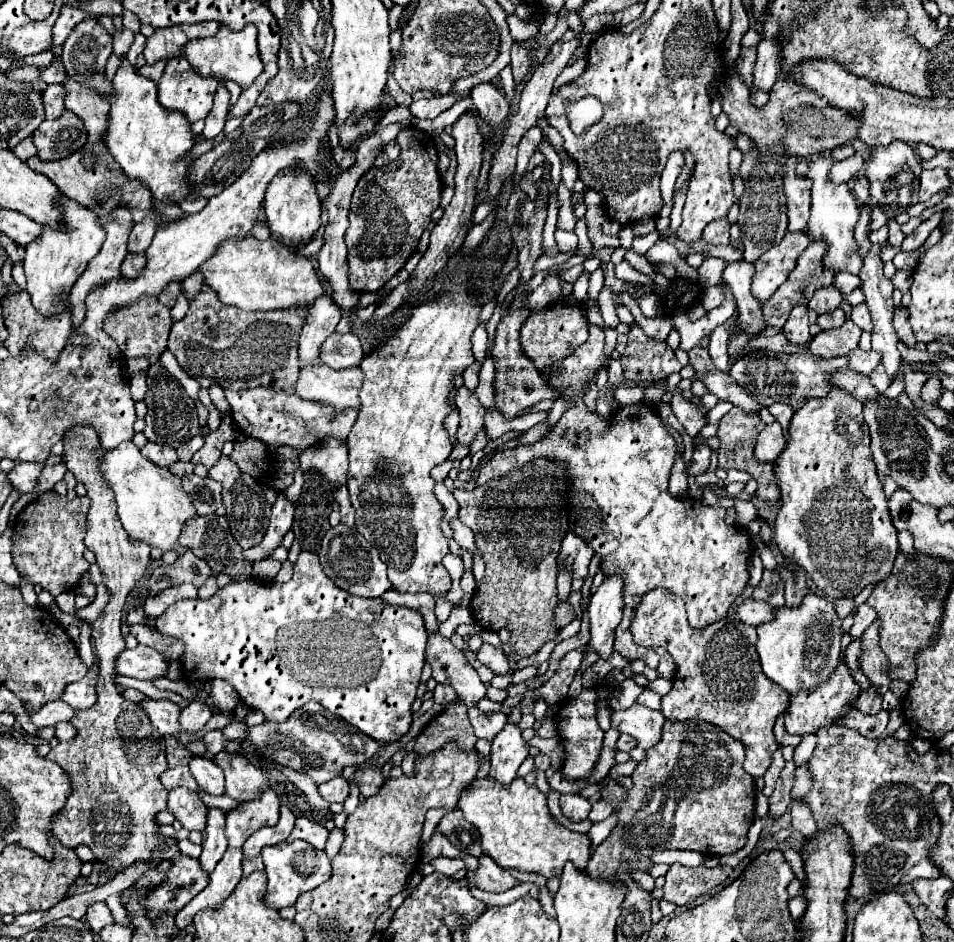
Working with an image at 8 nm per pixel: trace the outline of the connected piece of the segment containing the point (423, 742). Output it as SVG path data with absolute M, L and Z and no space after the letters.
M452 703L440 711L416 737L414 755L426 757L446 743L456 743L462 751L474 751L476 737L466 711L468 707L464 703Z

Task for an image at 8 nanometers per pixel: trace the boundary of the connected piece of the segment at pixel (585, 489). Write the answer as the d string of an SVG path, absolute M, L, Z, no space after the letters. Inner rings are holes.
M590 325L590 337L586 343L582 343L570 357L560 361L560 367L554 369L548 383L562 391L562 399L572 401L572 409L562 415L562 419L552 427L548 437L534 445L514 447L514 449L502 449L498 451L490 463L484 465L478 477L478 485L484 485L486 481L494 477L506 475L510 469L522 467L524 463L532 461L534 457L552 457L556 461L568 463L568 473L574 477L570 479L570 529L580 535L596 553L602 555L600 569L606 575L620 575L624 579L624 619L616 629L614 649L634 661L642 659L646 653L644 647L638 647L632 641L630 635L630 621L634 617L634 607L638 607L638 601L642 601L642 595L646 591L652 591L656 587L662 587L674 595L680 595L686 603L688 613L688 625L690 627L708 627L716 621L722 621L728 617L728 611L738 595L744 593L744 587L750 579L748 575L748 557L750 551L750 535L746 529L730 527L724 521L726 509L722 505L704 505L702 501L682 501L672 497L668 493L668 479L670 469L674 465L676 455L676 441L672 435L662 427L660 417L646 405L626 405L622 407L622 413L612 415L612 421L602 421L596 413L588 413L584 407L584 393L590 385L590 381L596 377L600 365L606 363L604 357L604 331L596 325Z

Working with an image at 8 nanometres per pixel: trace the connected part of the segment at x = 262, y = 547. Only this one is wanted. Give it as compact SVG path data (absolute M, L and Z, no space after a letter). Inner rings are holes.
M278 495L278 501L272 507L272 517L270 517L270 527L260 541L260 545L246 549L244 559L248 561L260 561L268 559L276 547L282 545L282 537L292 529L292 519L294 519L294 505L284 497Z

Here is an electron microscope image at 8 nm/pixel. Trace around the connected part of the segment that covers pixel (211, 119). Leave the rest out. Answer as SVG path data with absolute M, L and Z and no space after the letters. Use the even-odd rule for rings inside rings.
M224 83L218 85L218 91L214 95L214 107L212 111L206 115L206 127L202 131L202 137L204 139L214 139L222 129L224 129L224 123L226 123L226 115L228 115L228 103L230 101L230 93L226 89Z

